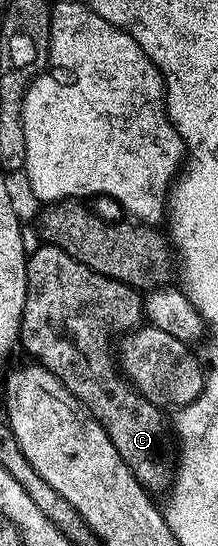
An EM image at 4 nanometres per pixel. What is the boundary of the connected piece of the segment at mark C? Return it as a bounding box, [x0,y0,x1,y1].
[20,244,179,496]

